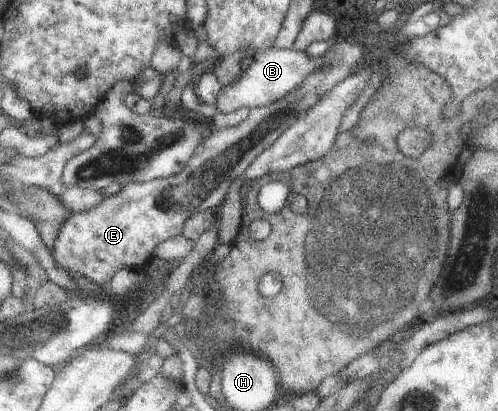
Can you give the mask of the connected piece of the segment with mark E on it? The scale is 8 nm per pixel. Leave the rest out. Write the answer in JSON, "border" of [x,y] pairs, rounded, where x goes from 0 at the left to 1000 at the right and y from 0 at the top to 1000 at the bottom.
{"border":[[[671,102],[651,131],[651,161],[622,180],[614,195],[602,200],[598,214],[570,229],[566,238],[534,255],[504,263],[486,297],[462,311],[436,316],[424,311],[412,333],[394,350],[390,370],[382,375],[373,404],[357,418],[329,433],[311,433],[293,443],[257,443],[243,448],[245,457],[231,472],[205,482],[189,506],[137,521],[137,530],[116,550],[108,589],[108,633],[112,642],[137,662],[157,667],[197,696],[213,689],[241,655],[287,657],[307,630],[309,603],[329,584],[361,572],[365,547],[382,521],[398,513],[430,511],[454,477],[462,443],[482,428],[510,384],[536,355],[542,355],[560,326],[590,302],[598,282],[606,282],[622,258],[631,258],[659,219],[671,214],[685,195],[713,178],[735,148],[739,127],[723,105]]]}

